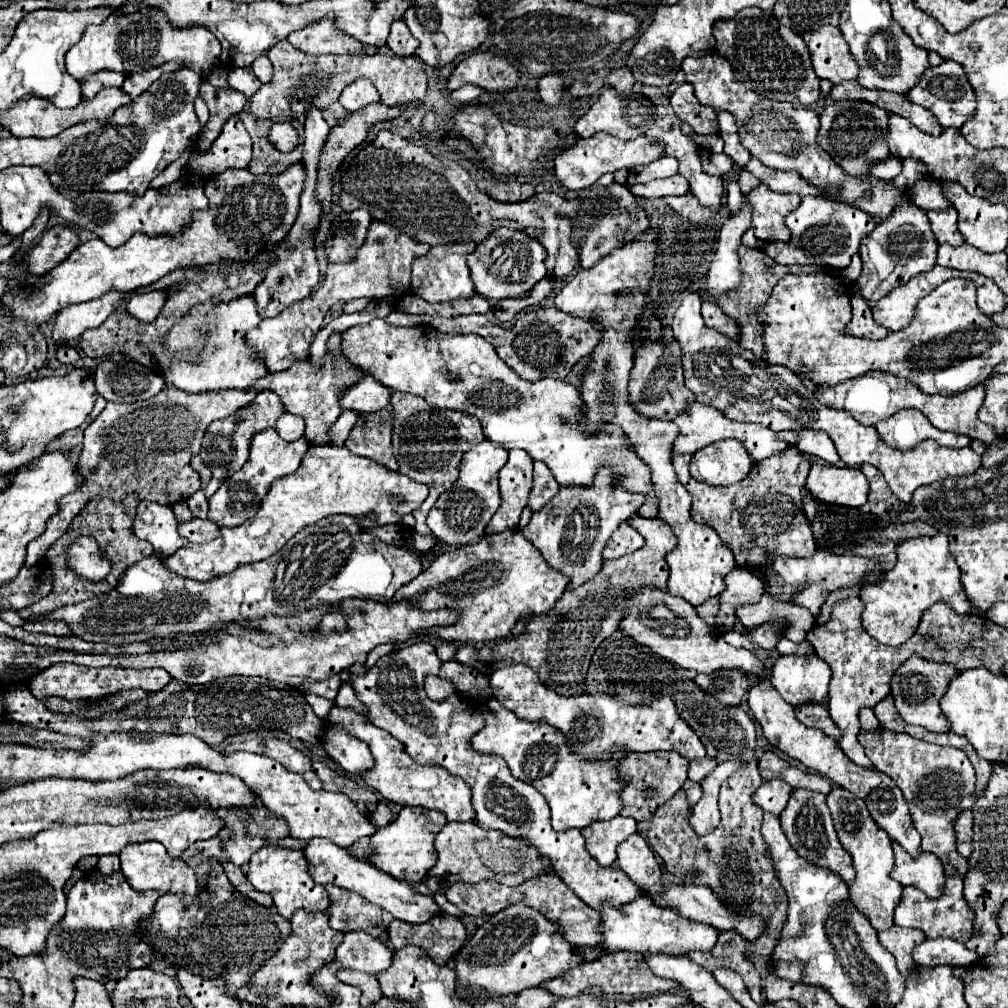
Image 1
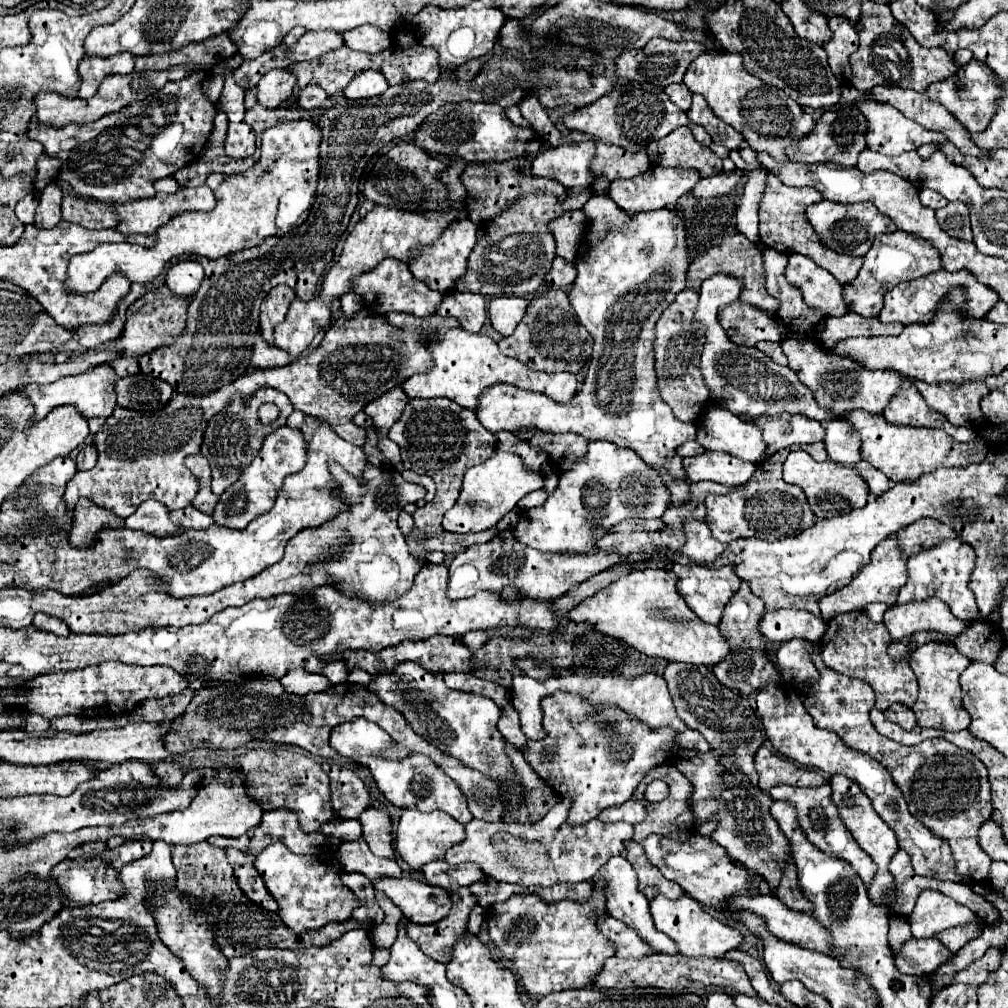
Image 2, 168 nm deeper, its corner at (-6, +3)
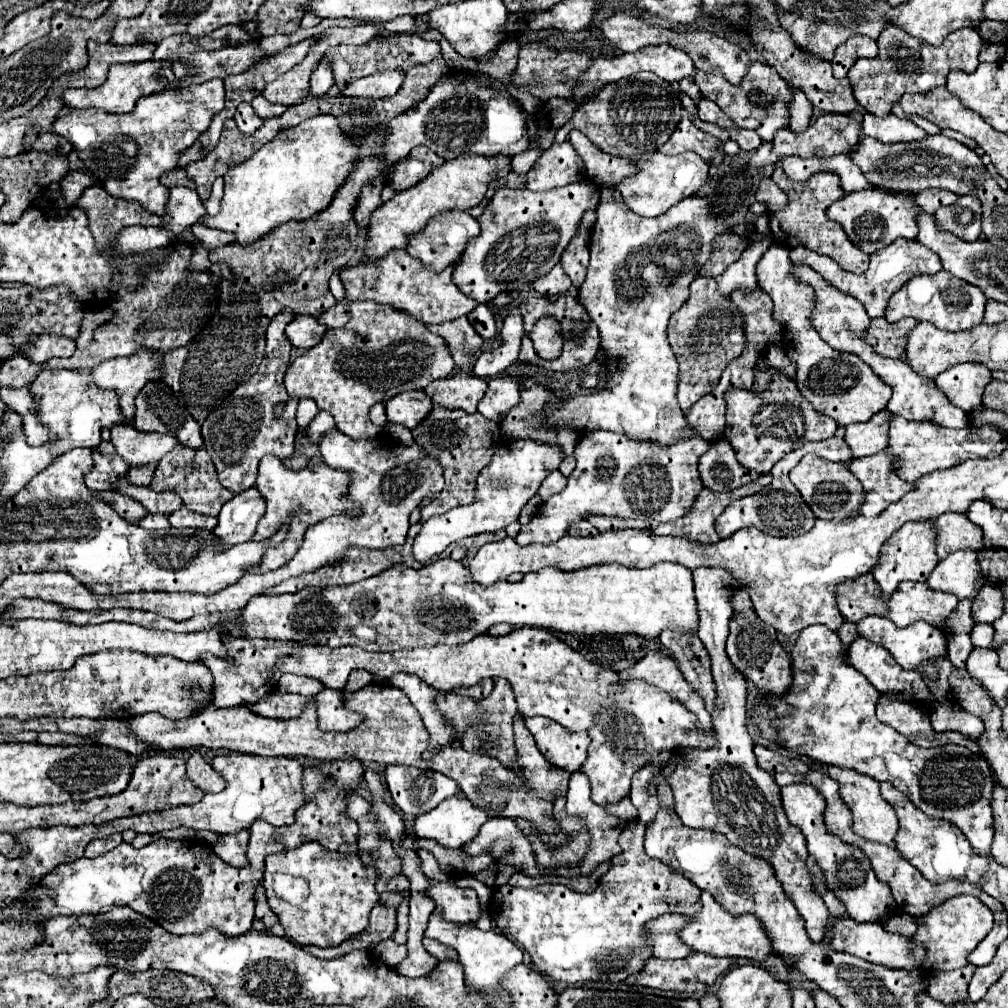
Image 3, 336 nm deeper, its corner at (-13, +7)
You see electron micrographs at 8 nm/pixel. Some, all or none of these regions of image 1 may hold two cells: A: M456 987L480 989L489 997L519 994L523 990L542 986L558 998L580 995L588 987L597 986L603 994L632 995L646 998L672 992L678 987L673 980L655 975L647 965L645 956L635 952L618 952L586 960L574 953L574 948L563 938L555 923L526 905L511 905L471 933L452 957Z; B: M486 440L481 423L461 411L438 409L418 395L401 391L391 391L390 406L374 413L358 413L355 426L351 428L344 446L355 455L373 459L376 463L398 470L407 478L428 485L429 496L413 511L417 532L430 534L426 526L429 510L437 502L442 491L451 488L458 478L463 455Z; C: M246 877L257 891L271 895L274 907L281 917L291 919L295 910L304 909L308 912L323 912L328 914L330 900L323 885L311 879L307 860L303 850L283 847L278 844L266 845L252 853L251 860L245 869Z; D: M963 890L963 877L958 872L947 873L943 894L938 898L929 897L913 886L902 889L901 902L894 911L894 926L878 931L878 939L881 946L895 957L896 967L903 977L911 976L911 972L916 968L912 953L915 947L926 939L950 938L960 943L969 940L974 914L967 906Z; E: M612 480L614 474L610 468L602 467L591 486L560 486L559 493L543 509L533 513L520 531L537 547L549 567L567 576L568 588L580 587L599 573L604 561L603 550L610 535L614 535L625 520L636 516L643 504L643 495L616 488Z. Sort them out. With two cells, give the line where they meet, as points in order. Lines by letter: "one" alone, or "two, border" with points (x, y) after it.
A: two, border (586, 960), (558, 976), (548, 978), (542, 985)
B: two, border (390, 405), (393, 411), (391, 445), (392, 453), (398, 463), (398, 469)
C: one
D: two, border (894, 925), (918, 928), (926, 938)
E: one

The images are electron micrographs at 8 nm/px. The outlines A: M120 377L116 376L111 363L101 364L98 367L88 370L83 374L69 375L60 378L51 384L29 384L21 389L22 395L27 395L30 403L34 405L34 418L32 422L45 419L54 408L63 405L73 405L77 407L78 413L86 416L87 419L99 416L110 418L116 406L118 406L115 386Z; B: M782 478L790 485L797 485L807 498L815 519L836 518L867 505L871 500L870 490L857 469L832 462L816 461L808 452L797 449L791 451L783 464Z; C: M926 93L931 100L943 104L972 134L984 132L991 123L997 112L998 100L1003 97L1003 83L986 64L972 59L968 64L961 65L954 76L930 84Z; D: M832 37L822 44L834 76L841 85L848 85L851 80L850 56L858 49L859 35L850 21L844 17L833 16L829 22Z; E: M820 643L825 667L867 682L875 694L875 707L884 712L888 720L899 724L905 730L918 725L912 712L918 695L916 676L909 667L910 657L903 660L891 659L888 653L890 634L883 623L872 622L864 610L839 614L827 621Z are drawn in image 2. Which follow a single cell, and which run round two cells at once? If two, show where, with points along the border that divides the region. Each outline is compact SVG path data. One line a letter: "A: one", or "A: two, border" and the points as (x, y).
A: one
B: one
C: one
D: one
E: two, border (911, 709), (901, 704), (893, 704), (883, 711)

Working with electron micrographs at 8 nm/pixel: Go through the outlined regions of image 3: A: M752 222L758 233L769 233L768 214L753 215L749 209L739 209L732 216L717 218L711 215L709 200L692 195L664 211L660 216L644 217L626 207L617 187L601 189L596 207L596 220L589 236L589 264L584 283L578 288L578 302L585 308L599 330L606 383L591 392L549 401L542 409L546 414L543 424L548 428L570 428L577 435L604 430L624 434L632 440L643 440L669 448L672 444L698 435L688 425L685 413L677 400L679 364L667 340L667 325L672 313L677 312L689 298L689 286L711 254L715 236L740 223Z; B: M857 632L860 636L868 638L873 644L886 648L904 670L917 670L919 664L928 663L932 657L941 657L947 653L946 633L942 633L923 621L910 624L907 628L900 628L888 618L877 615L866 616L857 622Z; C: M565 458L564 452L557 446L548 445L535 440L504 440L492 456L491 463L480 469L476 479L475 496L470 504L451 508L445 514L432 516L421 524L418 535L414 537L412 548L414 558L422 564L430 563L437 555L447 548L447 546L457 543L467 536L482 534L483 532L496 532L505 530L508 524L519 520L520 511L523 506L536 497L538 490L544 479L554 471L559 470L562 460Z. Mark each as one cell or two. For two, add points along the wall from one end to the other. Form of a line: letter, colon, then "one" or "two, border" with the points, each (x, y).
A: one
B: one
C: one

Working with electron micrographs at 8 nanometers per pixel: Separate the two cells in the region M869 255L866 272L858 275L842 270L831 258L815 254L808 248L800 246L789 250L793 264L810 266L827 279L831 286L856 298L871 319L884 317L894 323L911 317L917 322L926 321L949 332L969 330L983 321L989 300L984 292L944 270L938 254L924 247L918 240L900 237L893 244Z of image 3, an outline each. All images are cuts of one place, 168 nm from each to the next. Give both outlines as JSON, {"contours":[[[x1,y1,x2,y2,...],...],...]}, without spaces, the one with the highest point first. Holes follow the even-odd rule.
{"contours":[[[900,237,894,240,893,244,885,246,885,248,881,248,877,252,873,252,869,255,870,261,866,272,858,275,842,270,831,258,821,256,821,254,815,254,815,252,808,250,808,248,800,246,789,250,789,258,793,264,810,266,810,268,818,272,820,276,827,279,831,286,856,298,856,300,863,304,866,313,868,313,871,319,884,317,886,307,892,295,898,292,898,290,908,282,908,279,916,275,937,274,943,269,943,264,938,254,924,247,923,244,920,244,920,242,915,239]],[[942,269,937,274,916,275,908,279,908,282,892,295,886,307,884,318,888,322,894,323,903,318,911,317,917,322,926,321,934,324,940,330,949,332,969,330,983,321,988,300,980,288,961,280,961,278,956,278,947,270]]]}

